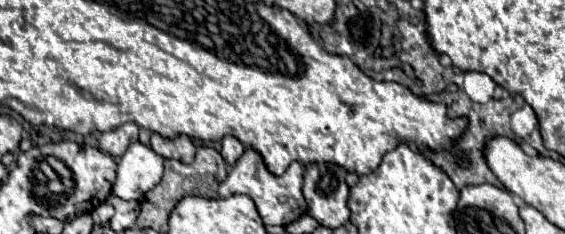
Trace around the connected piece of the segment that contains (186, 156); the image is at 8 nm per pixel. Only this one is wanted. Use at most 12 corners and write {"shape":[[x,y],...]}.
{"shape":[[151,135],[151,149],[163,159],[191,163],[195,143],[185,135],[169,141]]}

